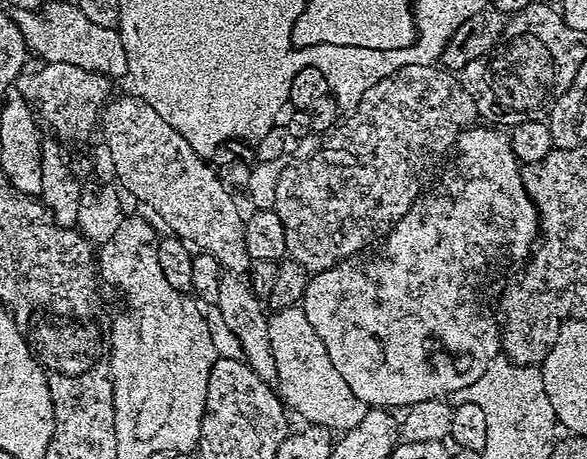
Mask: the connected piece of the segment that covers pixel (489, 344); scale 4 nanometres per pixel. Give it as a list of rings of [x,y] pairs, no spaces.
[[[467,127],[462,130],[456,142],[456,152],[453,154],[454,166],[443,175],[442,182],[435,187],[434,193],[426,191],[421,197],[416,198],[412,207],[408,207],[406,214],[395,223],[394,228],[386,234],[381,244],[370,251],[375,253],[358,253],[354,257],[344,259],[324,271],[313,274],[302,296],[301,307],[304,315],[308,315],[308,323],[312,323],[312,331],[320,335],[320,340],[324,343],[324,348],[328,351],[336,371],[340,373],[345,383],[348,383],[352,395],[362,399],[369,407],[391,407],[390,405],[409,407],[424,399],[437,397],[446,399],[451,396],[449,393],[461,394],[463,389],[476,383],[476,379],[480,379],[480,375],[488,371],[494,358],[499,356],[500,321],[495,310],[491,306],[489,309],[482,302],[482,284],[490,273],[490,265],[510,265],[513,261],[525,262],[539,240],[540,226],[536,207],[522,182],[522,170],[520,163],[514,157],[509,136],[498,127],[474,128]]]

